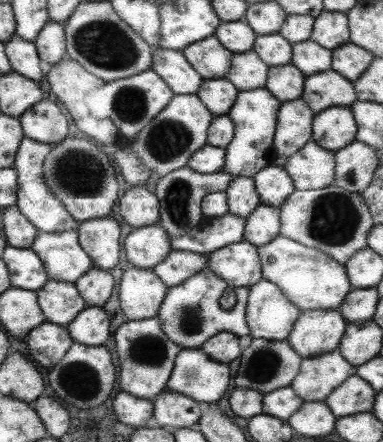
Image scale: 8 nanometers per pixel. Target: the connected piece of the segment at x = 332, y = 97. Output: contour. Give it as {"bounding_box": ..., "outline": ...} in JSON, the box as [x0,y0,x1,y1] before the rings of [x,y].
{"bounding_box":[300,70,356,115],"outline":[[[333,70],[311,74],[304,79],[300,100],[307,104],[313,115],[331,107],[349,107],[355,100],[356,94],[352,83]]]}

